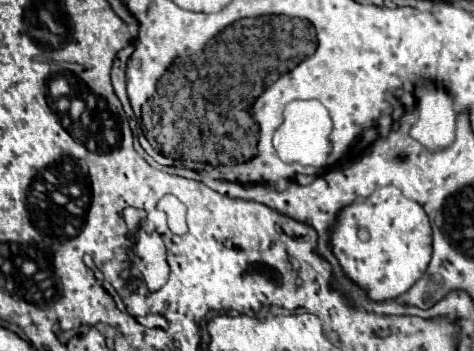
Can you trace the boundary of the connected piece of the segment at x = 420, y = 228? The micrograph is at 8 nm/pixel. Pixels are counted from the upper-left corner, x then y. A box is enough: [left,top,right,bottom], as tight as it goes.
[331,188,433,302]

